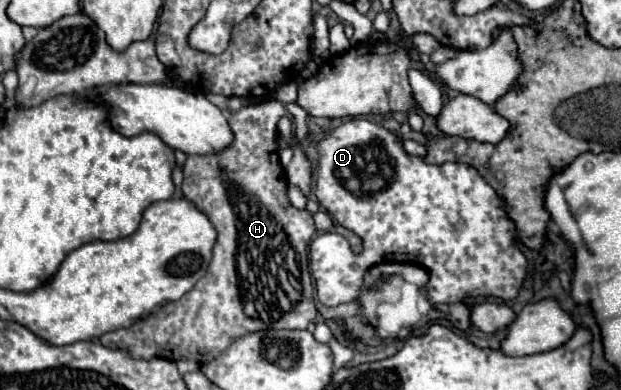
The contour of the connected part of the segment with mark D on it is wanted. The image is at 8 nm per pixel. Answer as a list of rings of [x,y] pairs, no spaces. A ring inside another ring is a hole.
[[[353,118],[319,142],[315,196],[341,226],[363,240],[363,252],[355,256],[359,264],[357,278],[381,262],[417,264],[433,274],[433,284],[425,286],[431,302],[463,302],[467,296],[511,300],[521,288],[527,260],[515,246],[515,226],[507,218],[497,192],[469,164],[427,164],[419,156],[407,154],[401,140],[389,130],[369,120]],[[369,196],[387,196],[389,202],[369,202]]]

